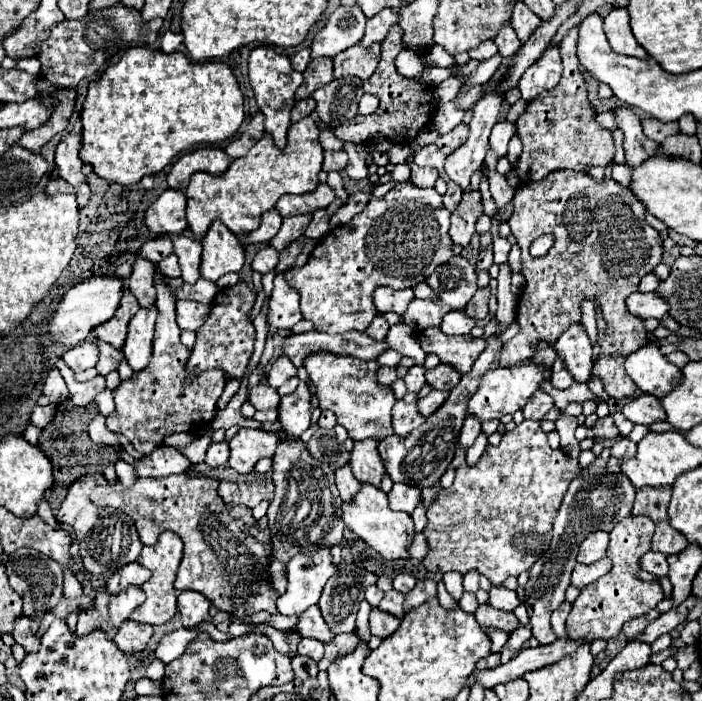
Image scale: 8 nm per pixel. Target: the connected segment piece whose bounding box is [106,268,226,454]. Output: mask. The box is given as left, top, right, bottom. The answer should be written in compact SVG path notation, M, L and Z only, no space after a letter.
M158 268L154 272L154 286L156 286L156 308L160 310L160 316L156 318L150 366L142 370L142 374L132 374L130 380L122 382L118 390L114 390L116 410L106 420L110 432L126 436L130 444L144 454L150 454L154 448L158 448L162 444L162 438L168 434L174 432L194 434L206 428L216 414L216 402L226 386L226 376L220 368L204 370L192 378L186 376L190 348L186 348L180 342L180 328L176 324L176 296L174 290L164 282L164 276Z

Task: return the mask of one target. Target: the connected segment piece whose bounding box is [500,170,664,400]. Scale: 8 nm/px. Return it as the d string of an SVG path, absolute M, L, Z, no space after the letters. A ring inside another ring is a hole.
M556 170L548 174L544 180L526 184L516 190L514 214L508 224L522 250L520 272L526 278L526 286L518 298L518 310L516 310L516 322L520 330L512 340L504 344L500 366L516 366L516 364L530 362L540 342L548 342L550 346L554 346L560 334L568 330L568 326L582 322L580 304L582 300L590 300L600 306L600 312L606 320L606 334L600 340L600 352L594 362L592 374L602 380L604 390L608 392L610 398L626 400L636 394L638 386L626 374L624 360L634 350L650 344L650 340L648 340L648 330L644 328L644 320L628 312L626 298L638 290L642 276L646 276L660 264L662 252L664 252L658 232L646 224L644 214L646 214L644 204L628 188L620 186L616 180L610 178L598 184L590 174L578 174L574 170ZM548 232L554 234L554 246L550 248L546 256L532 258L528 252L532 240Z

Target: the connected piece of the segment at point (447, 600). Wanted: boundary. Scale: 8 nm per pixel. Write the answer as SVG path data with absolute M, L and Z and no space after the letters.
M438 582L438 602L446 610L456 610L458 608L458 602L448 594L448 590L444 588L444 582Z

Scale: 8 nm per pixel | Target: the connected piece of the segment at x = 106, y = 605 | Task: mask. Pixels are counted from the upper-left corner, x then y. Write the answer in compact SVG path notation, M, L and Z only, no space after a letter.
M104 588L96 590L94 610L78 612L78 636L90 634L90 630L104 630L110 638L118 632L120 624L130 618L130 614L144 602L142 590L126 590L118 596L106 594Z

